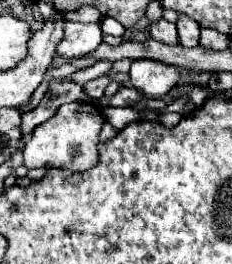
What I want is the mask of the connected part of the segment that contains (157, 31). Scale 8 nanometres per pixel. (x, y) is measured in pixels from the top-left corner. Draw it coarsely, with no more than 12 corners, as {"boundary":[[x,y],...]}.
{"boundary":[[158,19],[148,25],[152,39],[178,43],[176,25]]}

